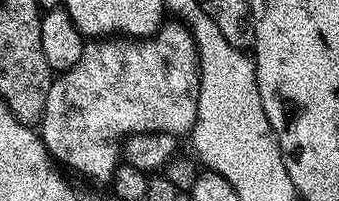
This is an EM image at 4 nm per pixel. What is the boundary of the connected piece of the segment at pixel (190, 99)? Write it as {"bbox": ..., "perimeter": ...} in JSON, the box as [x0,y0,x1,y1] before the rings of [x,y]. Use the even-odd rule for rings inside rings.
{"bbox":[38,21,200,184],"perimeter":[[[179,21],[161,25],[145,40],[92,40],[85,45],[82,60],[78,60],[74,68],[53,77],[38,133],[48,153],[61,167],[69,166],[84,178],[108,184],[116,175],[116,167],[121,165],[122,143],[132,135],[156,134],[161,130],[183,136],[191,131],[196,122],[199,87],[200,61],[196,58],[196,45],[192,34]]]}

